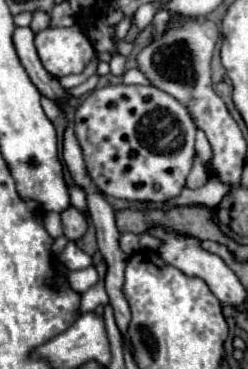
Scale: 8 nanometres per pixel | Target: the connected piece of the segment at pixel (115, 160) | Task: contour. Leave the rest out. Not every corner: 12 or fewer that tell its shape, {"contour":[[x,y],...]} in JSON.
{"contour":[[151,85],[95,89],[75,113],[91,179],[165,203],[197,127]]}

